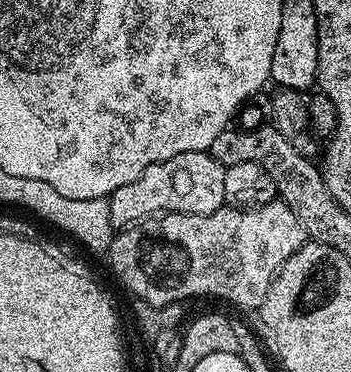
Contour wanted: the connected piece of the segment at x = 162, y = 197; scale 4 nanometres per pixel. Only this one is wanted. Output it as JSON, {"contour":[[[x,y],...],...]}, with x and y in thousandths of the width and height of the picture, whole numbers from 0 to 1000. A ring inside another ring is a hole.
{"contour":[[[578,403],[510,409],[487,419],[487,430],[430,441],[430,452],[419,452],[396,484],[373,484],[373,495],[350,495],[350,505],[328,505],[328,516],[311,524],[305,540],[325,610],[365,613],[416,581],[610,575],[644,551],[638,470],[641,449],[630,435]]]}

